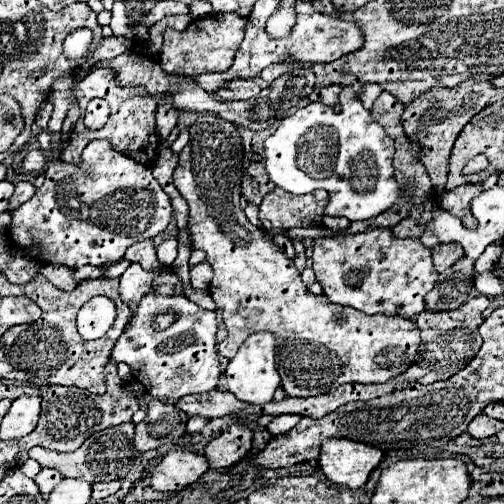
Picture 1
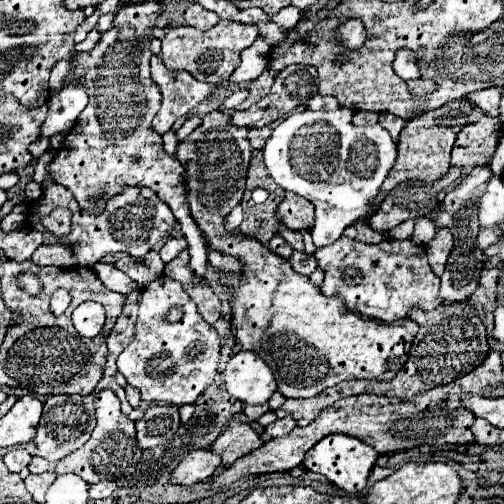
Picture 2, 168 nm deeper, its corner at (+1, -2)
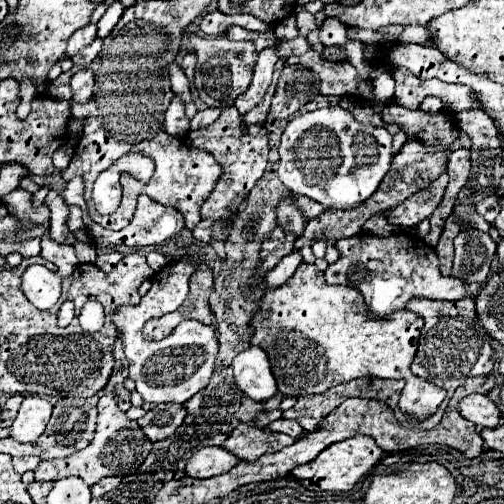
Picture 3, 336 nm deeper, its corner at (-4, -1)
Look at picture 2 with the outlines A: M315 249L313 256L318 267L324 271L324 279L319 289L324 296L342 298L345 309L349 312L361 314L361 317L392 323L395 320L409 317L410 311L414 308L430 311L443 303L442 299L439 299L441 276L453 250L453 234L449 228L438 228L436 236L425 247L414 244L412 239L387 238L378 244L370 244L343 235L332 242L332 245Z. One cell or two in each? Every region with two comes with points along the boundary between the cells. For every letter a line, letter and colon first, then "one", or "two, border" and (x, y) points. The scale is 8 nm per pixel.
A: two, border (425, 247), (429, 266), (440, 277)

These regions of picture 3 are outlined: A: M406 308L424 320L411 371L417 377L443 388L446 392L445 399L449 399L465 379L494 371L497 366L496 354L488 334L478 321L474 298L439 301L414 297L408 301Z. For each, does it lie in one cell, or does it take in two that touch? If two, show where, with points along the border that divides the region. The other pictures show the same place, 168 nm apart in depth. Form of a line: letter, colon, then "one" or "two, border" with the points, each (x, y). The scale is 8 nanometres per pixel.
A: one

